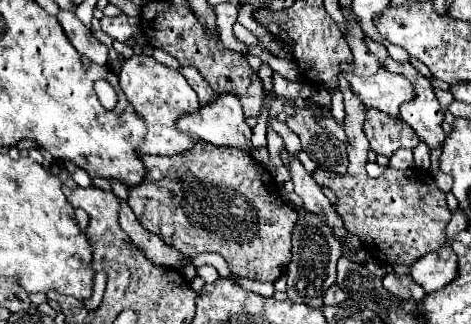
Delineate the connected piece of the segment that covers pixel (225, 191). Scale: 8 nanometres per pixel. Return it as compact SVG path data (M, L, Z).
M198 141L188 153L180 153L176 157L144 157L144 165L148 169L148 185L138 185L136 189L130 189L130 197L128 197L128 205L130 209L134 211L136 219L142 223L142 227L148 231L148 233L154 233L158 235L166 245L178 249L184 257L196 257L200 253L220 253L224 257L224 261L228 263L228 269L230 273L234 273L236 277L246 277L246 279L254 279L254 281L276 281L286 265L290 263L290 225L292 225L292 219L298 219L298 211L294 207L290 207L282 195L278 195L278 187L276 187L276 181L274 177L266 171L266 181L264 181L264 169L260 163L256 163L248 153L244 153L242 149L220 149L212 143L206 143L206 141Z

